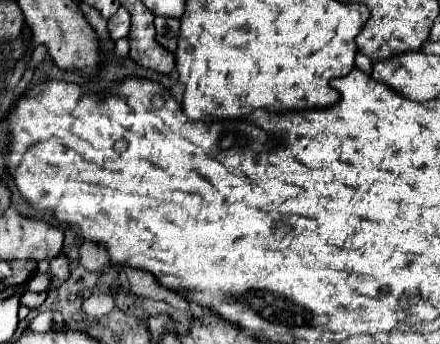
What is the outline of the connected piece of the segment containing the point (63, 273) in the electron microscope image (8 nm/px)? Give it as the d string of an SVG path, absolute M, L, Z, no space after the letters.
M59 254L55 260L49 262L49 274L51 274L53 288L57 288L59 284L63 284L69 278L69 266L67 266L65 254Z

